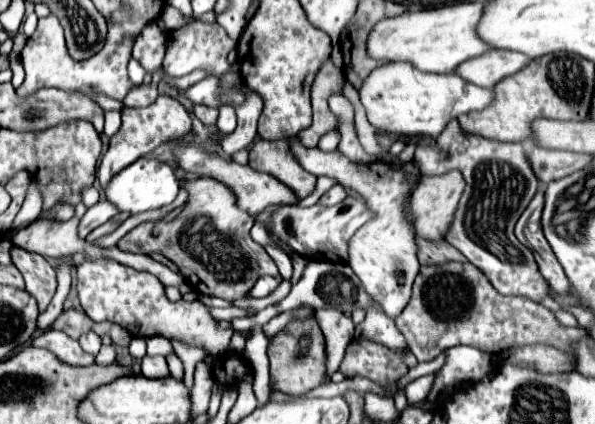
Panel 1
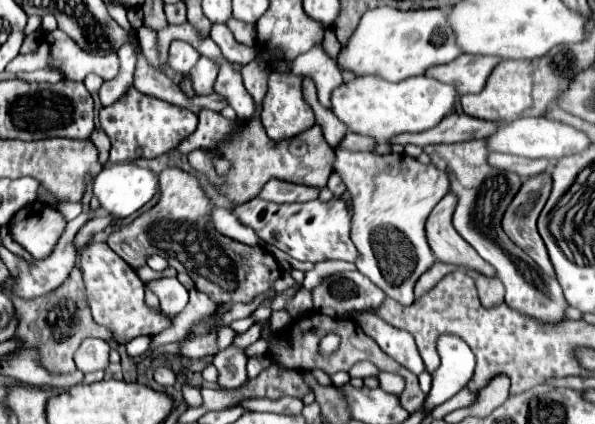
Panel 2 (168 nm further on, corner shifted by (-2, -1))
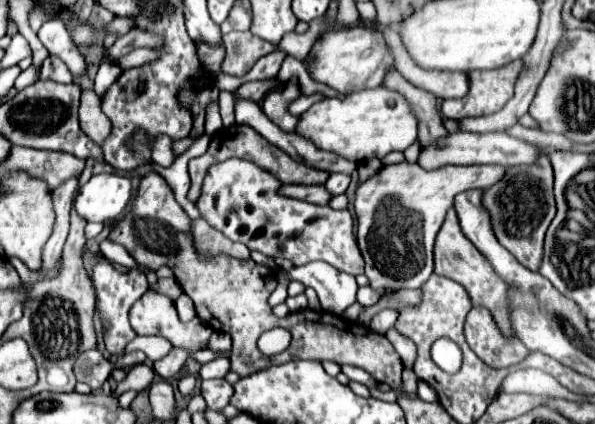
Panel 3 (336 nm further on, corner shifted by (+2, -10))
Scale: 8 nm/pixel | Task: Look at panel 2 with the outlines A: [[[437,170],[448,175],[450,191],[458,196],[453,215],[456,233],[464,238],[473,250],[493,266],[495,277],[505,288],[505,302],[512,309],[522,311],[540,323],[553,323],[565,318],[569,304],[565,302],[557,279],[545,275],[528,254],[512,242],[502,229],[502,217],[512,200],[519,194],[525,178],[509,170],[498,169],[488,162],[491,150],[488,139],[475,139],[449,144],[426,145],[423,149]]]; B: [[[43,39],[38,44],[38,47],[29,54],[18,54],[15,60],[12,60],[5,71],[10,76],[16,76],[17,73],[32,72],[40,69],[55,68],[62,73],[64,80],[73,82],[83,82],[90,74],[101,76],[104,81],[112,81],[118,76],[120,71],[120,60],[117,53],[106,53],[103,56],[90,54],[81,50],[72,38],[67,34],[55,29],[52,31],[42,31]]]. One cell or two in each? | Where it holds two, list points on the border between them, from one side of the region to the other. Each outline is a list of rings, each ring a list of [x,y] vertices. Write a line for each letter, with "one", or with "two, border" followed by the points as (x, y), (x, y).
A: one
B: one

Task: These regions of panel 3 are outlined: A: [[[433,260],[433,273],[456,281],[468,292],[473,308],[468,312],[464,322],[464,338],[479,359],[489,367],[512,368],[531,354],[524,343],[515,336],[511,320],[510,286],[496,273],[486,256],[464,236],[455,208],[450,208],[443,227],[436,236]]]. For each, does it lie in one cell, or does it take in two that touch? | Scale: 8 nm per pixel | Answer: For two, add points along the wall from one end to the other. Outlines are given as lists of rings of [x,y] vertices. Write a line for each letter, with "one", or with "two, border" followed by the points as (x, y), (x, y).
A: two, border (473, 308), (484, 307), (501, 332), (509, 337), (515, 337)

